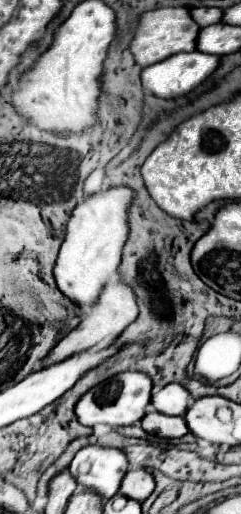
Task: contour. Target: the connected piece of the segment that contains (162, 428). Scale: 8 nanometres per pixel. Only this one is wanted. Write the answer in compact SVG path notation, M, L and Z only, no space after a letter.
M149 410L147 416L141 420L145 432L159 436L159 438L181 438L189 432L185 418L181 416L165 416L157 410Z

